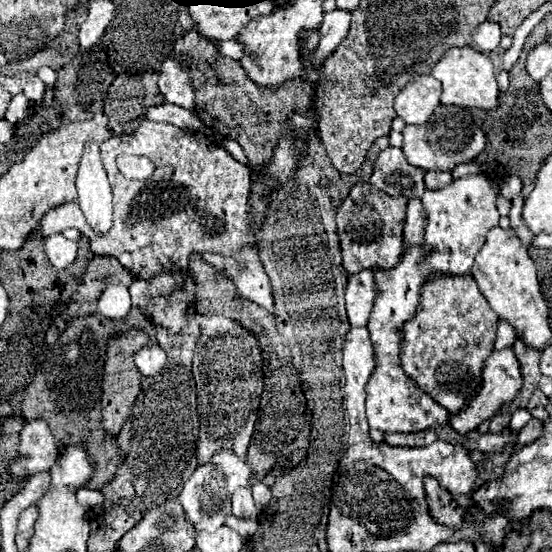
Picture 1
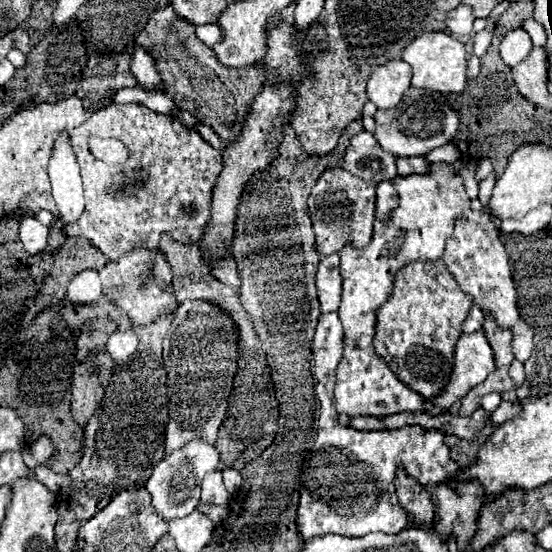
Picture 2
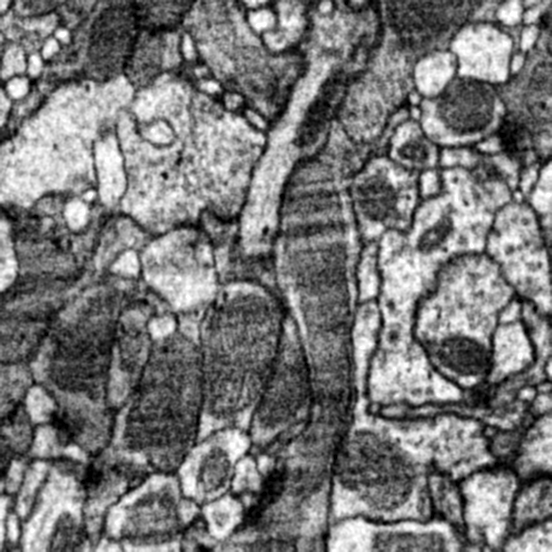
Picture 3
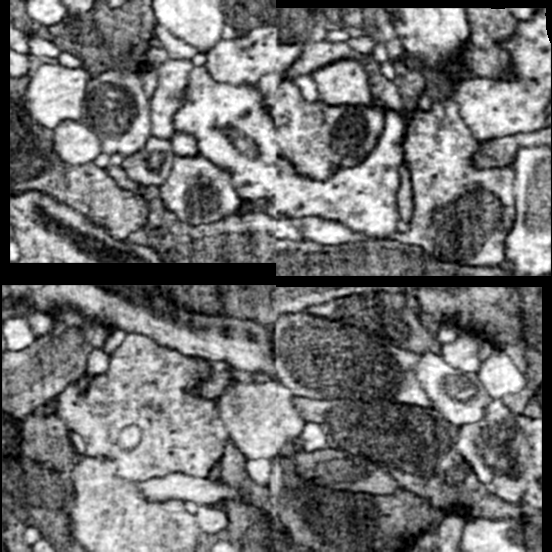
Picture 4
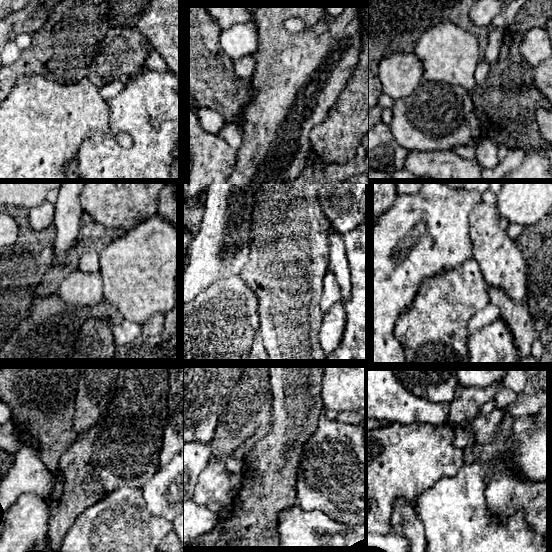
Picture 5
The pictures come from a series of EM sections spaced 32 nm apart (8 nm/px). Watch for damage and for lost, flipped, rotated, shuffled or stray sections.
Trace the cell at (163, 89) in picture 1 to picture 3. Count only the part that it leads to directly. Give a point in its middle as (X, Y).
(189, 50)

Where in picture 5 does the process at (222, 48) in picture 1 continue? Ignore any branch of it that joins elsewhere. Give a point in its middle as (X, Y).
(241, 40)

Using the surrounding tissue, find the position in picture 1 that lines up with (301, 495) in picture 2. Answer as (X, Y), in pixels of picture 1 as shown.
(331, 511)

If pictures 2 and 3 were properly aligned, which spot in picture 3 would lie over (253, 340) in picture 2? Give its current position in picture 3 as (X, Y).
(291, 325)

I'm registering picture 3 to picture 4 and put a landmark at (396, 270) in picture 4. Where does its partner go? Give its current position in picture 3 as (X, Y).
(326, 402)

